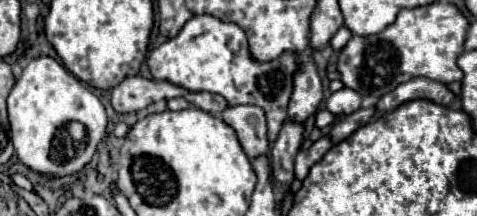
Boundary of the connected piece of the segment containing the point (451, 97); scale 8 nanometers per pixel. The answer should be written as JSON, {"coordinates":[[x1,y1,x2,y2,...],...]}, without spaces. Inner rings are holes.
{"coordinates":[[412,78,404,84,400,84,394,92,388,92,386,96,382,96,376,104,376,108,380,112,386,112,386,110,394,110,398,108,400,104,408,102,408,100,416,100,416,98,426,98,426,100,432,100,436,104,442,104,442,106,448,106,456,100,456,94,452,94,448,90,446,84,442,82,436,82,436,80,430,80,430,78]]}

